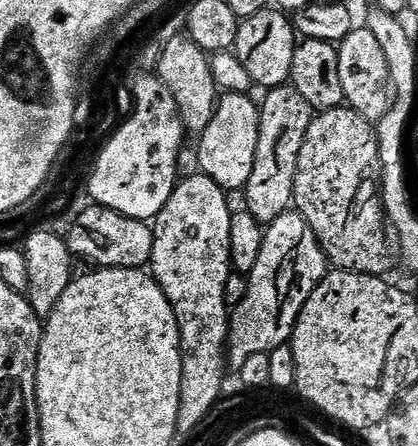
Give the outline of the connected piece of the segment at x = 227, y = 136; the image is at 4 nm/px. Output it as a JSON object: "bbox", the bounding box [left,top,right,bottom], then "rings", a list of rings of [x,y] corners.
{"bbox":[196,94,260,192],"rings":[[[224,94],[217,101],[216,111],[206,132],[198,138],[200,147],[196,150],[196,158],[200,161],[199,169],[226,192],[243,191],[250,180],[250,172],[254,172],[254,152],[258,152],[260,107],[250,99],[248,94]]]}

